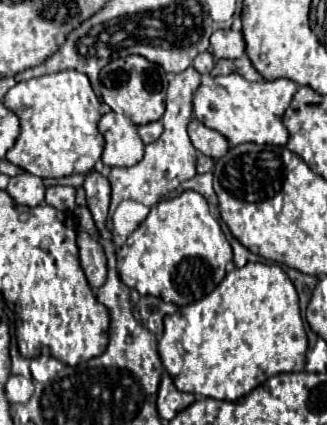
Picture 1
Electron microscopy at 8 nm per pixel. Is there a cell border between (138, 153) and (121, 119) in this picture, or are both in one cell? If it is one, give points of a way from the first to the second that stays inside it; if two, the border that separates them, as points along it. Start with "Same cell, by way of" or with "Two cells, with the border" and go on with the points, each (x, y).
Same cell, by way of (128, 138)

